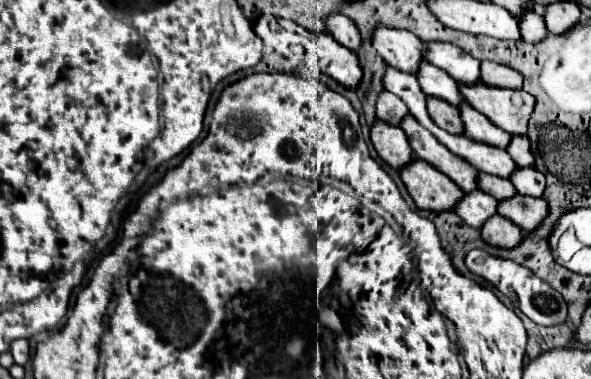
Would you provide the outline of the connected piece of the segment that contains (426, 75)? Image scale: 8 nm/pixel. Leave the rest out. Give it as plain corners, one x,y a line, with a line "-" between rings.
425,61
425,67
421,67
421,75
417,75
417,79
421,83
421,89
429,97
443,99
455,107
459,107
465,101
465,97
459,91
459,83
453,77
445,75
445,71
441,71
439,67
433,67
427,61

